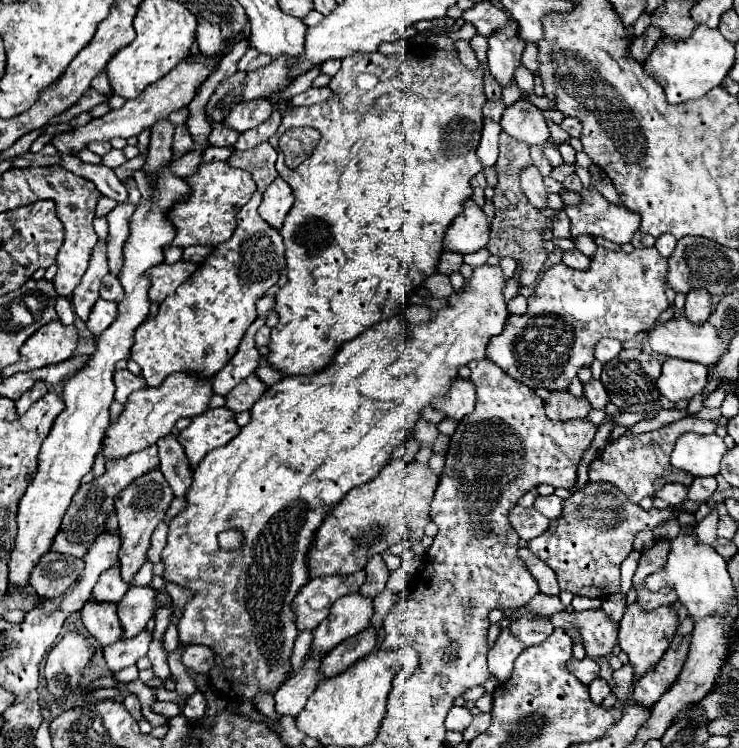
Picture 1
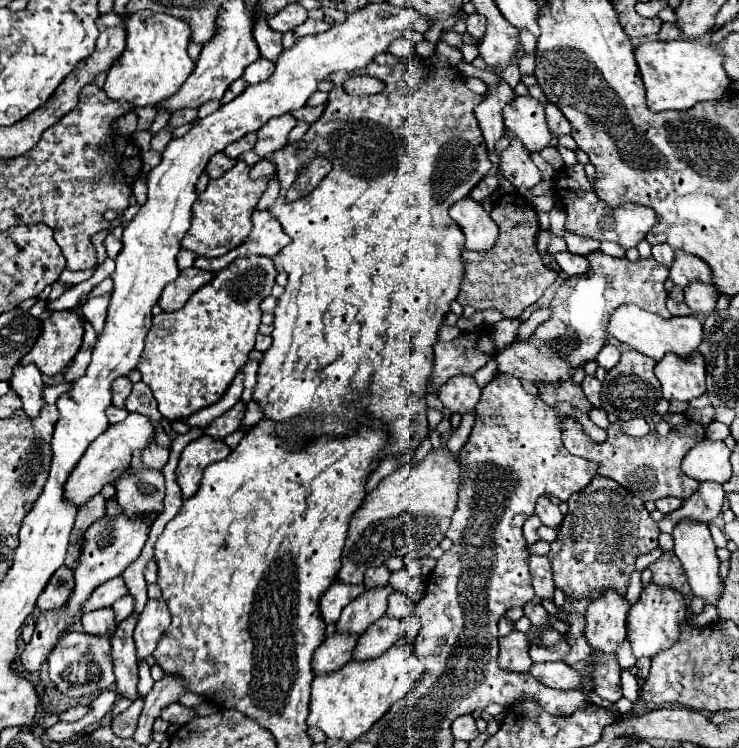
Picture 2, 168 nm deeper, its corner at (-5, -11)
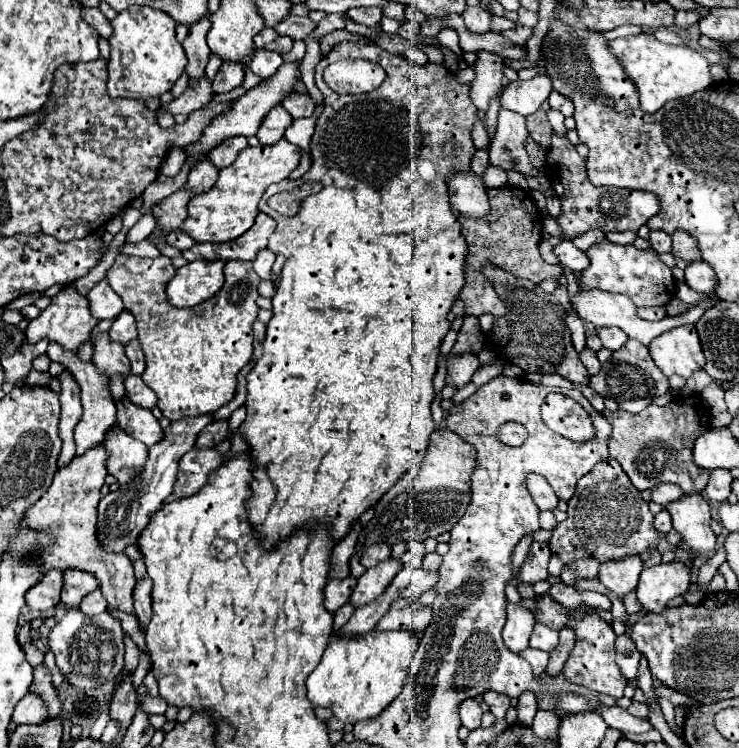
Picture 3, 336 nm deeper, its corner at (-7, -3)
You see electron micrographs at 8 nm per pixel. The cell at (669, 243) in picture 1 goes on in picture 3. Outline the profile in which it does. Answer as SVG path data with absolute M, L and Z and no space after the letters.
M651 231L649 243L657 253L671 253L671 237L665 231Z

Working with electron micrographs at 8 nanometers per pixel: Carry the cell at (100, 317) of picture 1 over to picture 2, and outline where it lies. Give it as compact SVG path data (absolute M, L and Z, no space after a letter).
M109 295L103 297L91 297L85 305L83 305L83 317L93 325L93 329L99 333L103 331L103 323L107 319L107 303L109 303Z

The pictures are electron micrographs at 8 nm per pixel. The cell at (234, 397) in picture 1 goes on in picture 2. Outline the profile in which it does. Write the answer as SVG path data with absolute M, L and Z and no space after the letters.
M239 401L231 411L227 411L227 413L221 415L221 417L217 417L217 419L205 429L205 435L213 437L213 439L225 439L225 437L231 435L233 431L237 431L243 415L245 415L245 405Z

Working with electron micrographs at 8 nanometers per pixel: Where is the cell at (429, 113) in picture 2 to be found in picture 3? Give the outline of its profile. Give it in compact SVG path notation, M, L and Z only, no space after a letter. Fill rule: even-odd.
M379 49L379 55L367 55L369 61L381 65L387 73L387 79L383 85L367 95L339 95L327 87L323 81L323 71L331 61L331 55L321 59L321 63L315 69L315 83L319 91L325 97L325 109L317 119L315 133L311 137L311 169L297 181L281 181L277 185L271 185L261 203L259 211L271 215L277 221L277 229L269 239L269 251L275 255L285 257L283 273L277 283L277 293L273 297L273 319L267 325L267 337L263 343L263 355L255 363L255 367L247 375L247 391L249 399L245 401L247 407L247 419L241 423L239 433L247 439L249 449L255 455L255 471L253 471L253 497L247 503L249 521L253 527L263 535L265 547L273 547L281 537L291 535L295 529L307 525L307 523L331 523L333 525L333 539L343 539L351 523L361 517L361 513L375 505L385 491L389 491L397 479L403 473L417 471L427 443L429 435L433 433L433 419L431 419L431 401L435 397L433 393L433 375L437 373L437 361L439 361L439 347L447 331L451 329L451 323L447 321L447 313L451 311L451 305L457 301L459 291L465 283L465 259L467 259L467 241L461 235L461 223L451 211L449 205L449 193L447 193L447 179L455 173L465 173L471 169L471 157L477 151L471 139L471 131L477 117L477 109L473 107L473 101L469 97L469 85L463 85L455 79L453 71L449 71L445 65L425 65L419 67L411 63L401 53L389 53ZM305 181L321 181L323 189L315 195L309 195L301 201L299 211L295 217L285 217L277 211L273 211L267 205L267 199L279 191L299 187Z

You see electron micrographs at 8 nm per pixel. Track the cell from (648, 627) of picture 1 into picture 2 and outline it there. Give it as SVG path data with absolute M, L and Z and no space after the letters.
M653 581L643 587L637 603L629 609L629 617L627 617L627 629L629 629L627 639L631 641L633 655L637 659L641 657L651 659L655 653L673 647L673 643L679 637L679 623L685 621L683 605L685 605L683 595L671 587L659 587L659 585L655 587Z

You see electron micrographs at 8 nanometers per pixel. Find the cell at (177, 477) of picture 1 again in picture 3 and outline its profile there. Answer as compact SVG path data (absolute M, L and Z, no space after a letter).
M135 375L127 377L125 387L127 387L127 397L131 403L145 409L153 409L157 405L157 395L153 395L153 391L145 385L145 381L141 381L141 377L135 377Z

